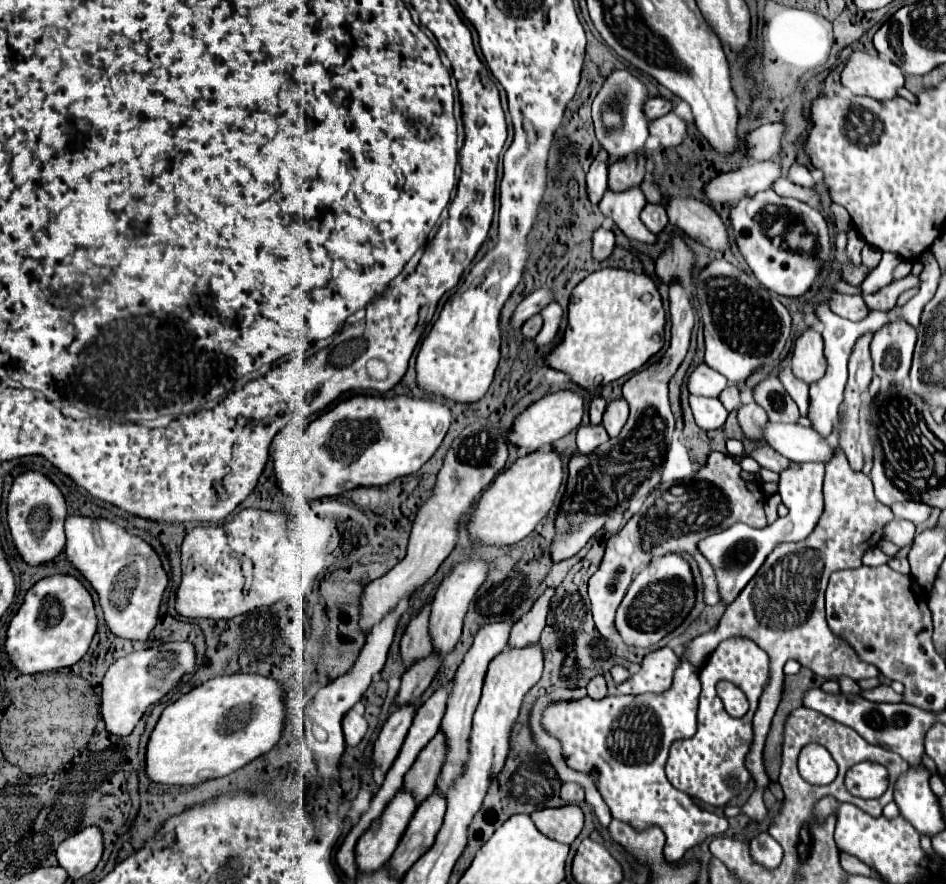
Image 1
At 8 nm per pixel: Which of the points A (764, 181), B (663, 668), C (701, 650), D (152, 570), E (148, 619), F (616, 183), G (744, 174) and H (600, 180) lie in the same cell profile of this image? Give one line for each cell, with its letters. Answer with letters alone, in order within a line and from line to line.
A G
B
C
D E
F
H

